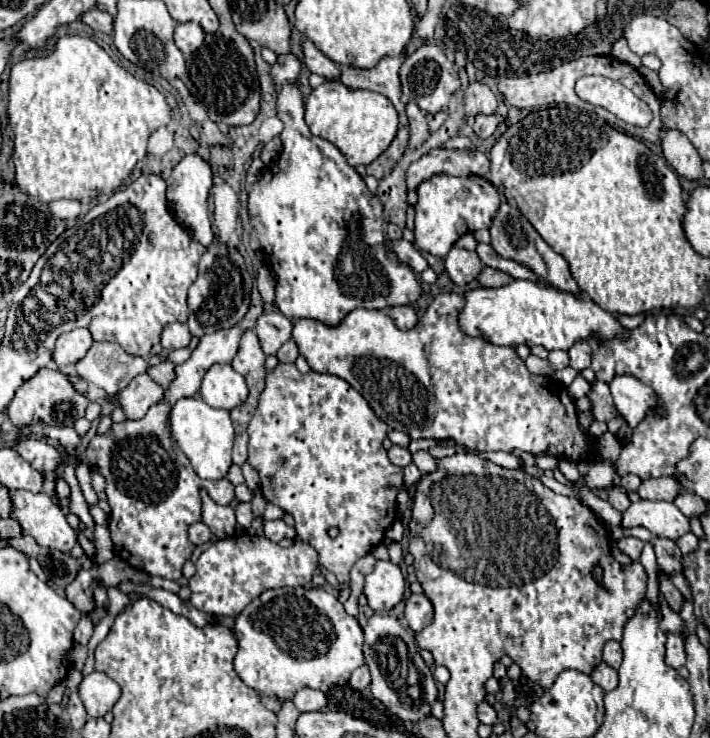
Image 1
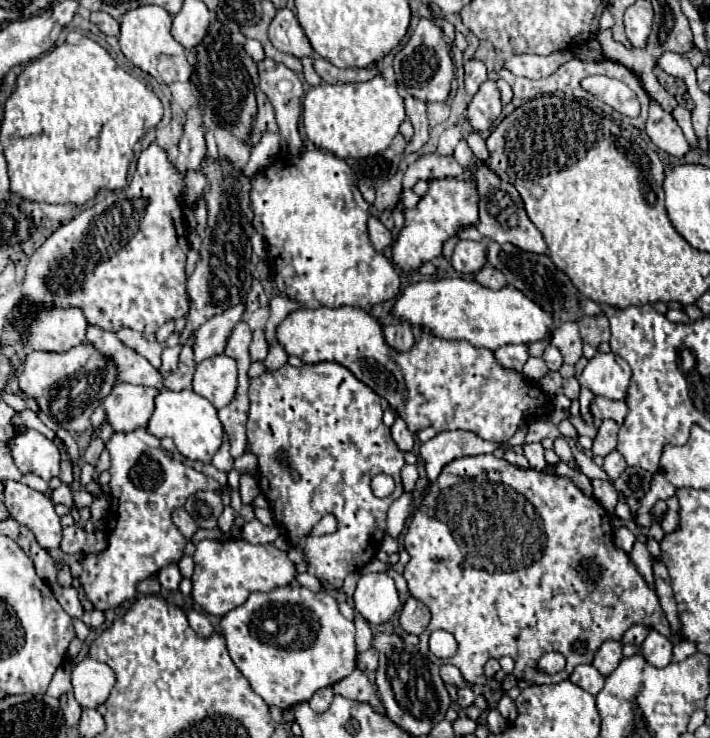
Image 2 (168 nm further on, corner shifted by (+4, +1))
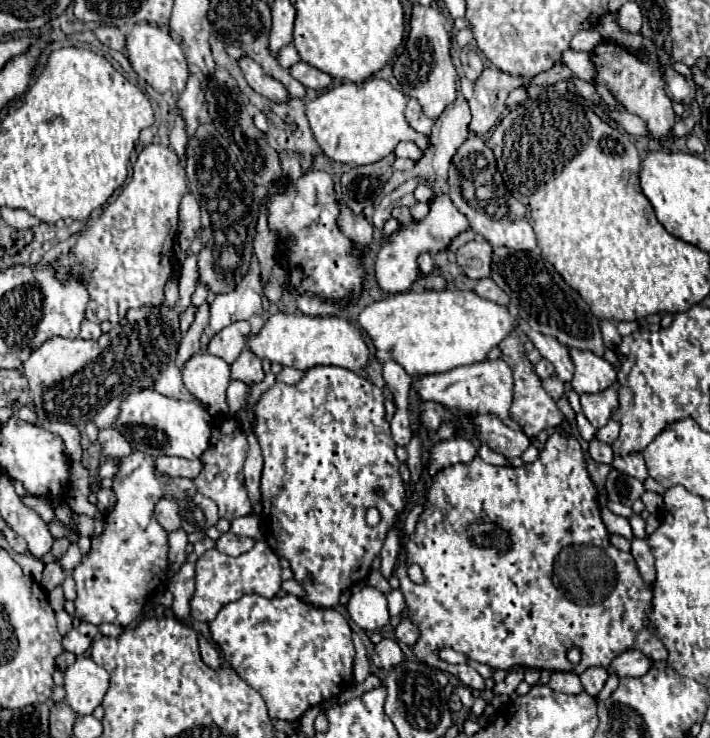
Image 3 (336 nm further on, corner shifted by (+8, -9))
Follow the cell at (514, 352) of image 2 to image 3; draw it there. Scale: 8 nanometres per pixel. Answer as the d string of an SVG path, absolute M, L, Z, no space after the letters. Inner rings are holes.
M501 359L481 361L469 367L455 367L453 371L445 371L445 373L421 375L417 377L413 387L421 401L435 401L441 403L443 407L457 409L461 413L495 413L503 419L503 423L519 431L517 423L509 417L509 405L513 399L513 373L511 367Z

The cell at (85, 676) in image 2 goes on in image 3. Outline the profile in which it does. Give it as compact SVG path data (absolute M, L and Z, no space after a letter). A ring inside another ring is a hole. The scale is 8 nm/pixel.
M77 657L73 665L65 669L65 701L79 715L89 715L101 705L109 687L109 673L93 663L91 657Z

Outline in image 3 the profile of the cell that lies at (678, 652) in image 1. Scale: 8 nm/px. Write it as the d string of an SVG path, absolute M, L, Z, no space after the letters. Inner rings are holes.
M627 651L625 655L619 655L613 659L613 663L607 667L611 675L623 677L641 677L651 669L651 659L645 657L641 651Z

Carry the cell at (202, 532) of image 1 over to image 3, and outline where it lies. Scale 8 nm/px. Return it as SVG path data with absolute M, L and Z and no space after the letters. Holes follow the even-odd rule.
M167 497L159 499L157 505L155 505L155 517L157 517L157 521L161 523L161 527L163 527L165 531L169 531L169 533L181 527L179 507L177 507L177 503L175 503L173 499L167 499Z

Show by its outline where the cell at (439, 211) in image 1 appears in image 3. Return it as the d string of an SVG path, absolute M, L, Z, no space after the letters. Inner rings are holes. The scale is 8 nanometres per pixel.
M437 195L431 201L431 211L423 221L413 221L413 223L403 225L401 231L393 233L389 237L389 243L385 247L381 247L381 251L377 253L377 259L375 259L377 287L385 293L409 291L409 287L415 283L415 279L419 275L419 265L417 265L419 253L423 253L423 251L437 253L441 249L447 249L451 239L457 237L459 233L463 233L467 227L469 227L469 221L465 219L463 213L457 211L457 207L449 199L449 195Z

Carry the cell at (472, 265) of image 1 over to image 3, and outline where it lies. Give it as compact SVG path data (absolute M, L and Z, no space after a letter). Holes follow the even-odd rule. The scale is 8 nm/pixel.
M473 239L457 249L457 263L463 267L469 279L483 279L489 277L491 265L491 245L489 241Z

